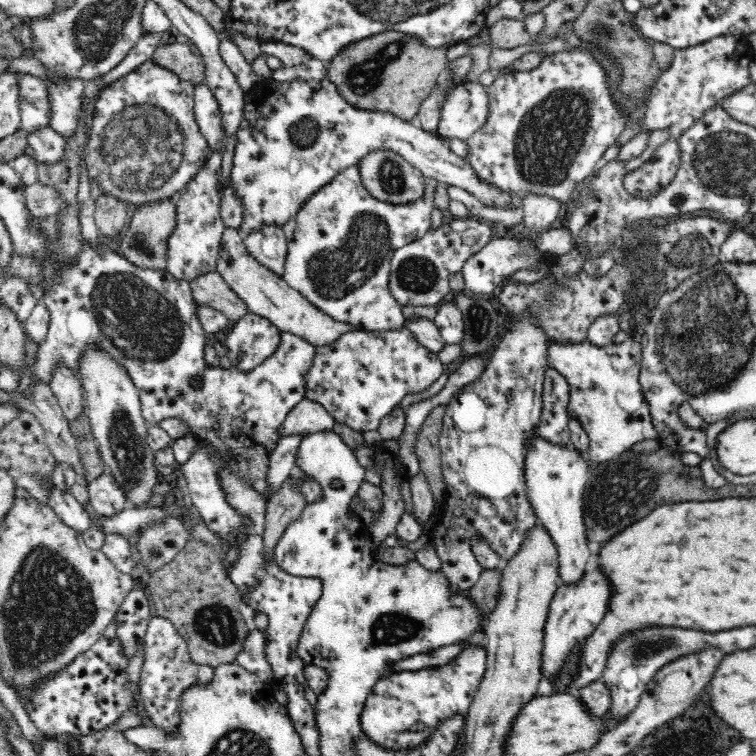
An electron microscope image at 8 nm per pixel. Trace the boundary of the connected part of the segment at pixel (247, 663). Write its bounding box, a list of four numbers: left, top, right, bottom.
[236,629,272,683]

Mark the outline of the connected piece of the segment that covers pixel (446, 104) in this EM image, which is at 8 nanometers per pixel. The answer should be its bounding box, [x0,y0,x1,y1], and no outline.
[434,82,489,144]

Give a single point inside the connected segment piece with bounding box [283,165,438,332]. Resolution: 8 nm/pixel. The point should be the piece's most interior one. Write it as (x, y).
(340, 246)

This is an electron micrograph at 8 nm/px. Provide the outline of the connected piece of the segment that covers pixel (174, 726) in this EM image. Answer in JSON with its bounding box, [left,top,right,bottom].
[137,615,215,736]

